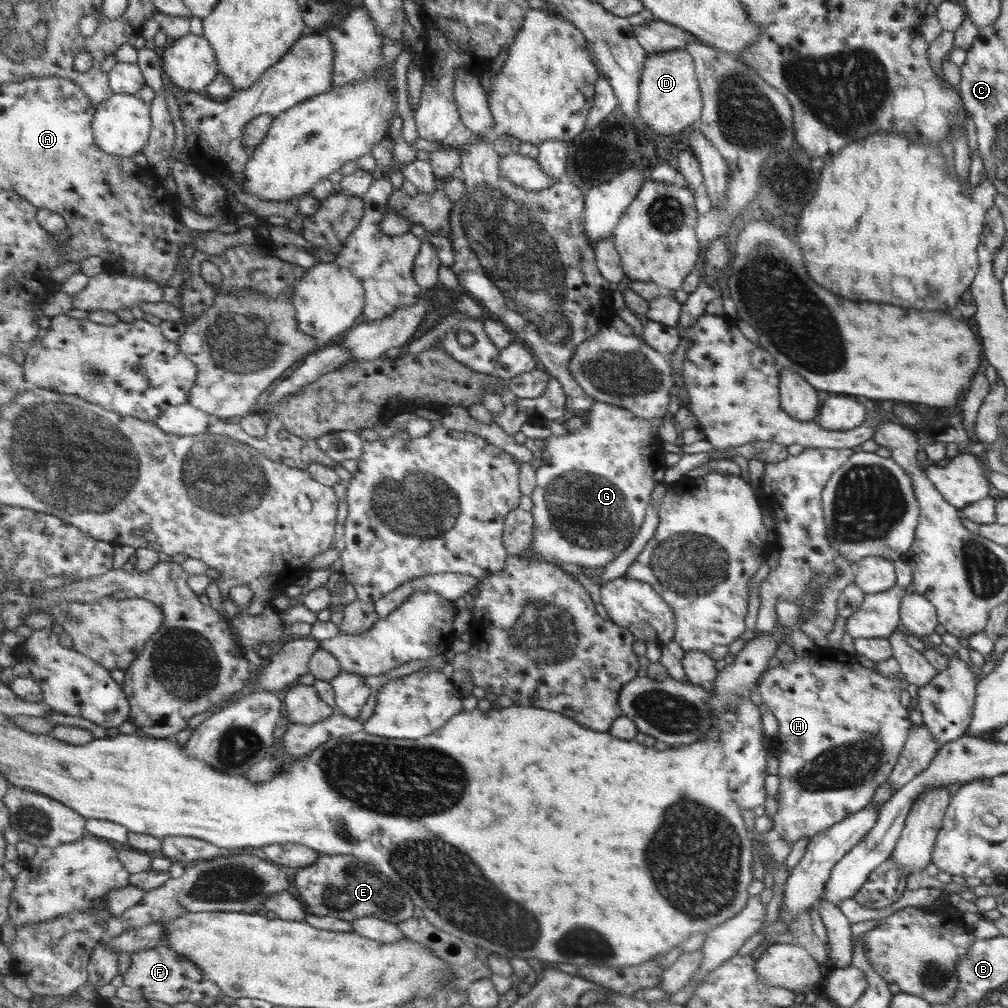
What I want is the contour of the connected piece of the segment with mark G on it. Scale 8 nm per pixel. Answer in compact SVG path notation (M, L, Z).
M596 400L594 406L587 414L576 417L573 415L564 423L567 434L562 436L553 434L551 438L543 440L545 448L543 448L542 457L540 458L542 463L536 471L537 488L543 490L544 502L535 504L535 510L533 510L536 523L536 528L534 529L534 544L532 545L532 549L535 552L533 558L538 558L539 560L544 560L544 562L555 565L567 563L588 568L605 568L635 541L635 538L639 535L640 529L647 518L653 488L655 488L658 483L663 483L665 471L668 469L668 466L665 465L664 462L665 450L661 446L662 440L659 437L659 426L661 426L664 420L670 420L675 424L672 416L645 420L645 418L639 418L639 416L635 416L631 410L617 406L617 404L607 404Z

